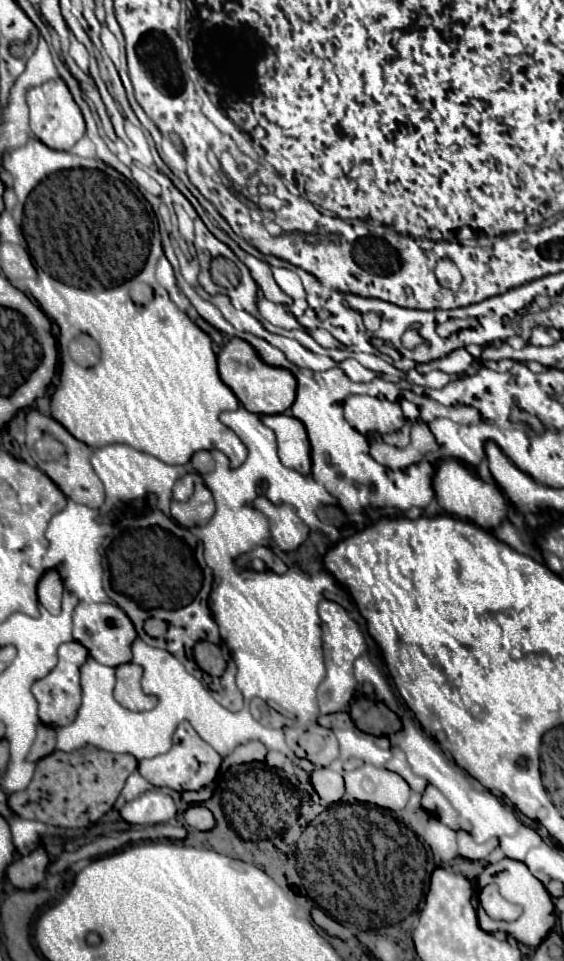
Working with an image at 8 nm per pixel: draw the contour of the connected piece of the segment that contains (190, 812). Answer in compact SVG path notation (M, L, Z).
M192 804L192 806L184 812L184 820L186 820L190 826L198 828L198 830L210 830L210 828L214 828L214 824L216 824L212 812L210 812L206 806L202 806L202 804Z

